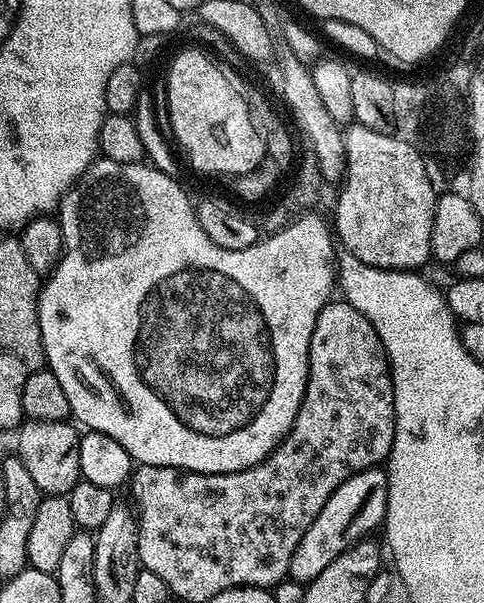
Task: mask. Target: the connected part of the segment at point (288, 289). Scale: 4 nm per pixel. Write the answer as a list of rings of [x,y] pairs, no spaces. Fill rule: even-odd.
[[[100,157],[92,162],[91,167],[79,177],[79,181],[63,195],[63,201],[57,207],[57,221],[63,228],[63,254],[59,257],[59,265],[51,271],[49,277],[42,283],[39,291],[41,340],[43,341],[45,356],[47,357],[45,366],[46,369],[53,372],[53,376],[57,376],[61,389],[64,390],[66,398],[69,399],[71,418],[80,427],[87,430],[105,432],[109,436],[113,436],[113,440],[117,440],[117,444],[121,444],[121,448],[125,448],[125,452],[129,452],[131,458],[136,463],[144,466],[175,466],[179,470],[192,474],[206,474],[208,472],[236,474],[239,470],[248,470],[250,466],[255,466],[258,462],[263,462],[269,458],[272,452],[274,452],[275,447],[283,441],[283,437],[291,431],[291,425],[297,416],[299,405],[303,399],[303,393],[307,387],[307,361],[309,360],[309,344],[313,336],[313,324],[316,323],[316,318],[321,312],[324,303],[332,297],[331,286],[333,290],[337,282],[337,270],[333,265],[337,258],[337,246],[333,241],[333,234],[329,229],[328,223],[326,226],[318,218],[317,213],[310,212],[296,219],[295,222],[289,224],[283,231],[271,234],[267,236],[267,239],[264,237],[249,248],[244,248],[241,251],[230,251],[229,248],[219,247],[205,234],[205,229],[201,228],[196,214],[196,207],[193,205],[193,201],[191,202],[190,196],[183,191],[183,186],[178,180],[178,177],[166,175],[165,172],[158,170],[152,164],[144,164],[143,162],[138,162],[137,164],[117,164],[117,160]]]

